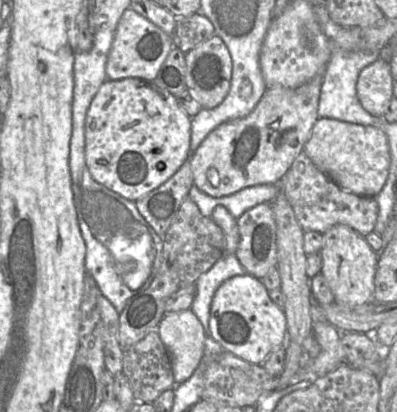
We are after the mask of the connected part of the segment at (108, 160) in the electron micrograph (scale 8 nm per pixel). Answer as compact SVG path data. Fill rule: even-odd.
M125 78L121 80L106 80L93 98L87 112L85 122L85 157L86 164L93 179L114 191L122 197L136 202L149 192L155 190L165 183L190 157L190 139L191 139L191 117L189 117L179 106L174 95L167 90L158 87L153 81L145 81L138 78Z

